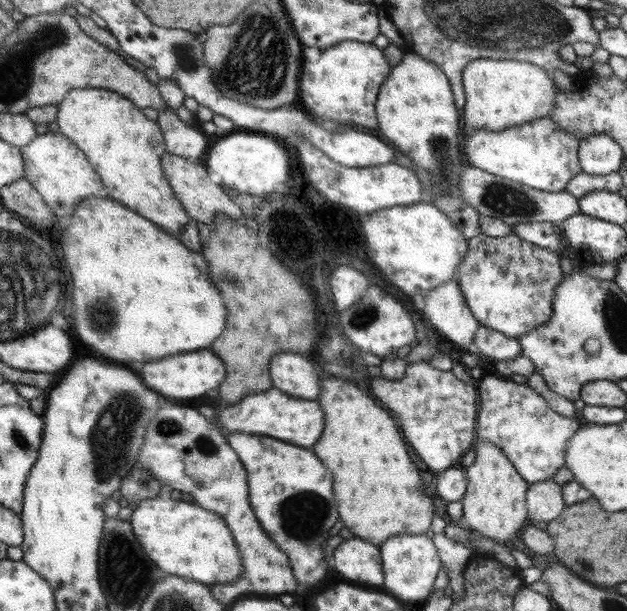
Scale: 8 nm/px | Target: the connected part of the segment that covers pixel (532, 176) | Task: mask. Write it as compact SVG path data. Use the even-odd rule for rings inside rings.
M548 115L497 131L476 129L465 137L460 148L467 165L537 191L563 191L567 182L582 171L577 157L578 139Z

